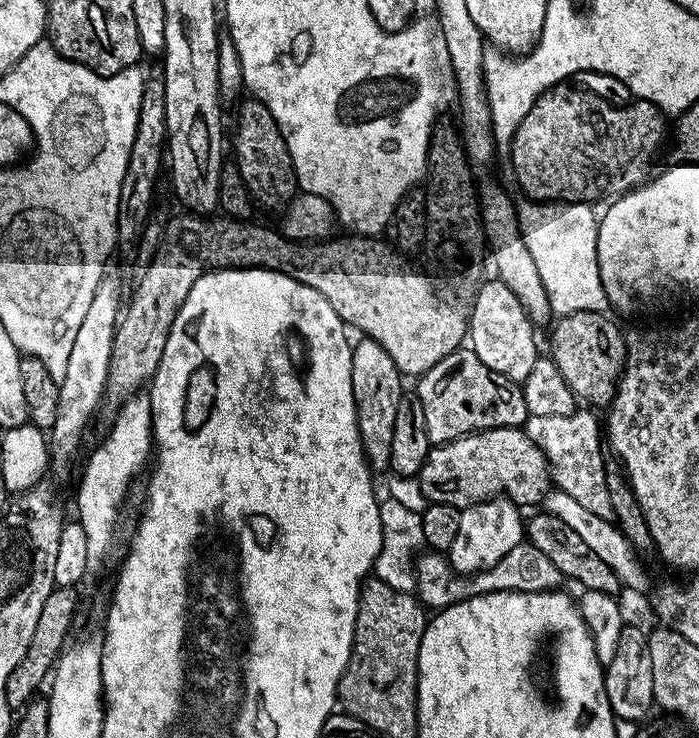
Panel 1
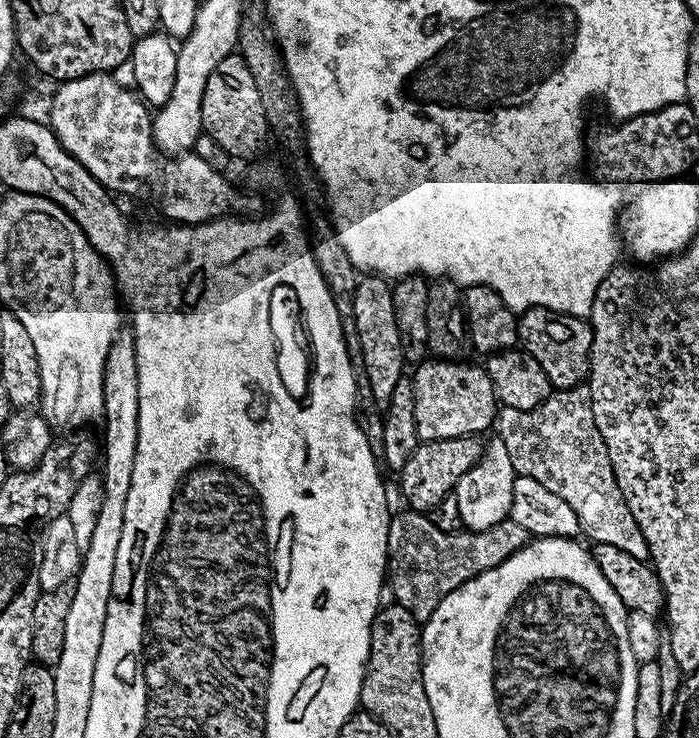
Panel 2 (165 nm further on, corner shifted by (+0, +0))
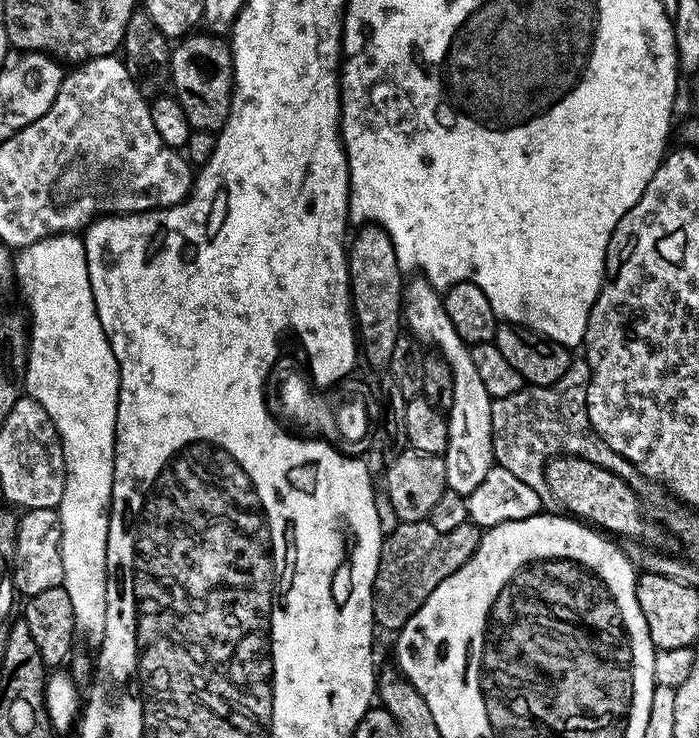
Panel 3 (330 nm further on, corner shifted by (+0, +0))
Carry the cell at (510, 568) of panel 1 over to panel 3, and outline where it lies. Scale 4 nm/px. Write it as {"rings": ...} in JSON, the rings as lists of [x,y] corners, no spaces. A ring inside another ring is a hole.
{"rings":[[[427,520],[410,522],[409,524],[400,523],[394,531],[387,533],[384,538],[384,545],[378,558],[378,574],[374,578],[372,587],[372,618],[377,625],[384,628],[398,630],[407,620],[430,598],[432,591],[442,582],[442,578],[450,578],[458,566],[462,566],[474,554],[478,546],[482,532],[475,524],[469,522],[462,526],[457,526],[455,530],[449,532],[439,532],[430,526]]]}

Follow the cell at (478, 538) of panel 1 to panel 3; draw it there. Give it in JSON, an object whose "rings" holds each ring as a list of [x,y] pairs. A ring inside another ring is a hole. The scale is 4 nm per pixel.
{"rings":[[[416,274],[405,283],[402,293],[402,320],[407,331],[421,345],[429,344],[440,359],[446,361],[452,375],[452,405],[446,410],[448,441],[442,455],[448,491],[457,492],[466,498],[471,492],[478,490],[488,471],[494,467],[492,396],[486,394],[486,386],[482,386],[482,377],[474,366],[471,347],[465,344],[458,330],[454,330],[454,322],[450,322],[446,314],[441,293],[426,277]]]}

